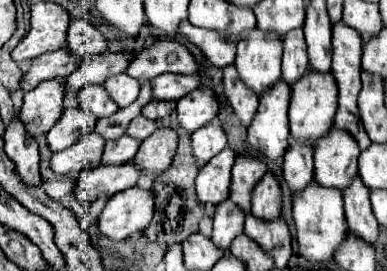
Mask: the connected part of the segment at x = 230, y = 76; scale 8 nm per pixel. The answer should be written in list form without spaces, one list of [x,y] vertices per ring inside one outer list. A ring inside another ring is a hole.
[[[234,64],[224,68],[224,88],[226,88],[228,102],[232,104],[236,116],[248,126],[256,114],[258,96],[256,96],[256,92],[250,92],[250,88],[244,84],[244,80],[240,80]]]

